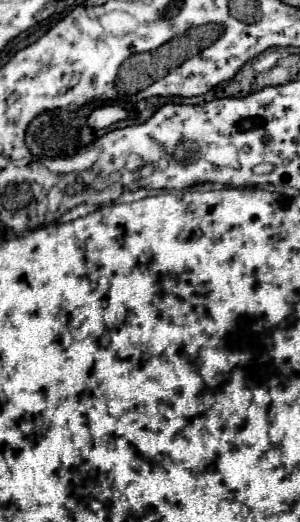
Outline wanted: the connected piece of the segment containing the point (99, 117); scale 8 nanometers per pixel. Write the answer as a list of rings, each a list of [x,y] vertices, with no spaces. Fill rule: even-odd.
[[[106,104],[106,106],[102,106],[102,108],[96,108],[96,110],[90,114],[88,124],[98,130],[98,128],[108,128],[108,126],[112,126],[114,122],[118,122],[118,120],[122,120],[122,118],[126,118],[126,110],[124,110],[124,108],[120,108],[120,106],[116,106],[116,104]]]

